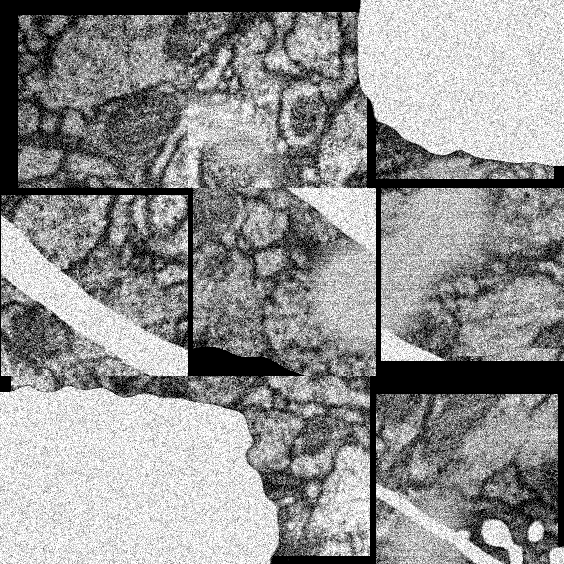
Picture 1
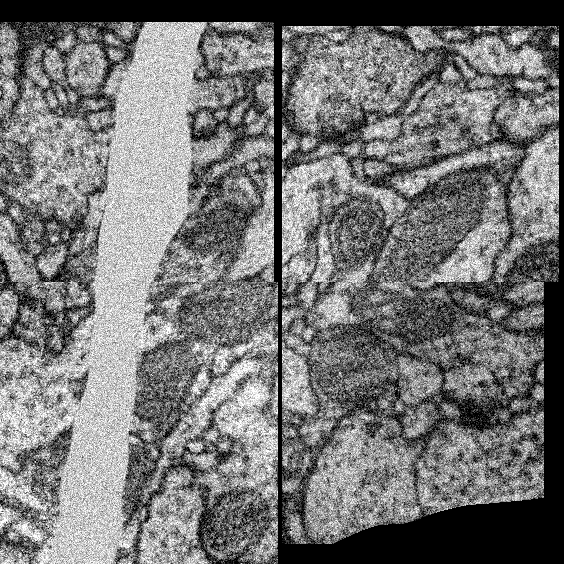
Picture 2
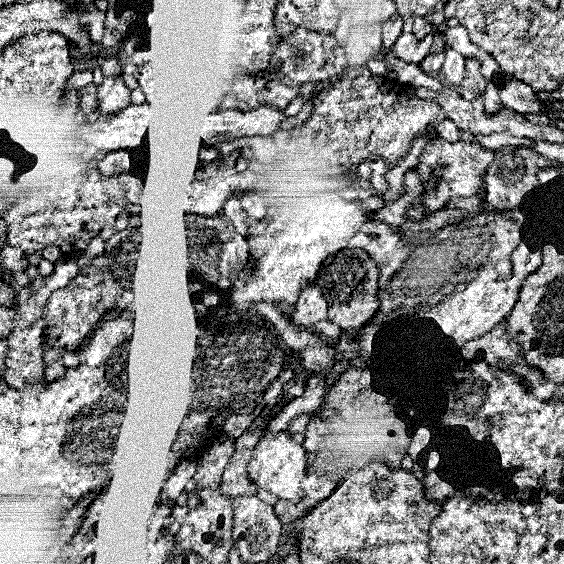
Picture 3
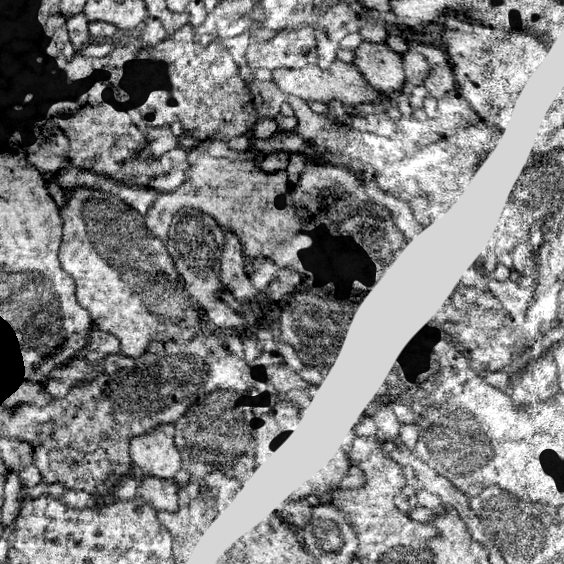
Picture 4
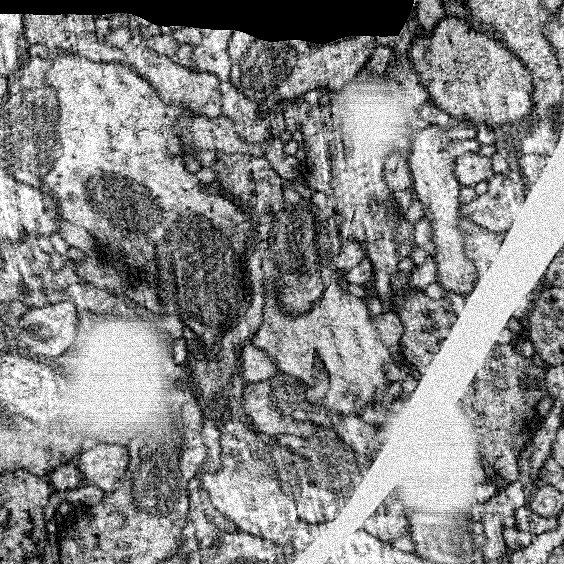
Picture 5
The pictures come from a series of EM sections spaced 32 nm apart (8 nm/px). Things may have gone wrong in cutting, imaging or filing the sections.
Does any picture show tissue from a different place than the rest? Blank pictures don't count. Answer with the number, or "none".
none

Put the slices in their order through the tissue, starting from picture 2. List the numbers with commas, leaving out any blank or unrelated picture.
2, 4, 1, 3, 5

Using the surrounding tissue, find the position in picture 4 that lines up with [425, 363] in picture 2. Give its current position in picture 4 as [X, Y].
[144, 436]

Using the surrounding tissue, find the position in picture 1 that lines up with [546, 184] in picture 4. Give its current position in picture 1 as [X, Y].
[31, 337]

